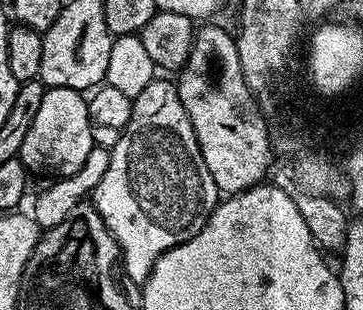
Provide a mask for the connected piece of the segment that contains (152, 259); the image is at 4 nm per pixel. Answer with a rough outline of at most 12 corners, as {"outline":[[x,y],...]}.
{"outline":[[172,81],[132,99],[92,205],[143,284],[219,191]]}

